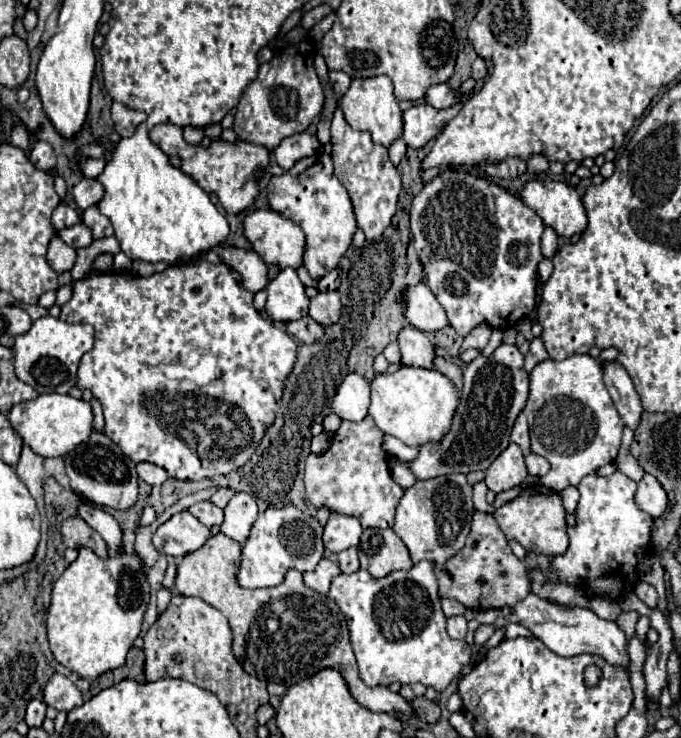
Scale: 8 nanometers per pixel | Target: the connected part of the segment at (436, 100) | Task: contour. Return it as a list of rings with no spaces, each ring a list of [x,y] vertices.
[[[434,84],[426,90],[424,100],[430,106],[442,110],[442,108],[450,108],[450,106],[456,104],[456,94],[452,92],[452,88],[448,88],[448,84]]]

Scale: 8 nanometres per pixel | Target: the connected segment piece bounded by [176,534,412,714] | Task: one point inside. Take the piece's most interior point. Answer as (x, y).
(284, 634)

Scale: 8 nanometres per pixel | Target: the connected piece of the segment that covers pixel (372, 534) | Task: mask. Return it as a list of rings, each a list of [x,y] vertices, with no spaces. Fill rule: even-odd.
[[[392,528],[364,530],[358,546],[360,568],[368,570],[374,578],[384,578],[394,570],[412,568],[406,544],[394,534]]]

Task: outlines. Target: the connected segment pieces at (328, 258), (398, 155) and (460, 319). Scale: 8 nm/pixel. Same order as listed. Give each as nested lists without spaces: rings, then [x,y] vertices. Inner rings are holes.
[[[328,154],[302,158],[282,176],[274,176],[268,182],[268,202],[272,210],[288,216],[294,224],[302,228],[306,236],[304,266],[314,280],[320,280],[330,270],[338,268],[342,256],[352,246],[352,238],[358,226],[348,190],[334,176],[332,158]]]
[[[396,138],[396,140],[390,144],[390,160],[398,166],[400,160],[404,158],[404,154],[406,154],[406,144],[404,144],[402,138]]]
[[[444,172],[428,182],[414,198],[410,228],[414,234],[414,248],[426,270],[426,284],[436,294],[448,314],[450,326],[460,336],[468,336],[470,330],[482,322],[492,328],[508,330],[534,310],[538,298],[538,264],[544,258],[540,252],[544,222],[522,200],[516,200],[514,194],[474,174]]]

